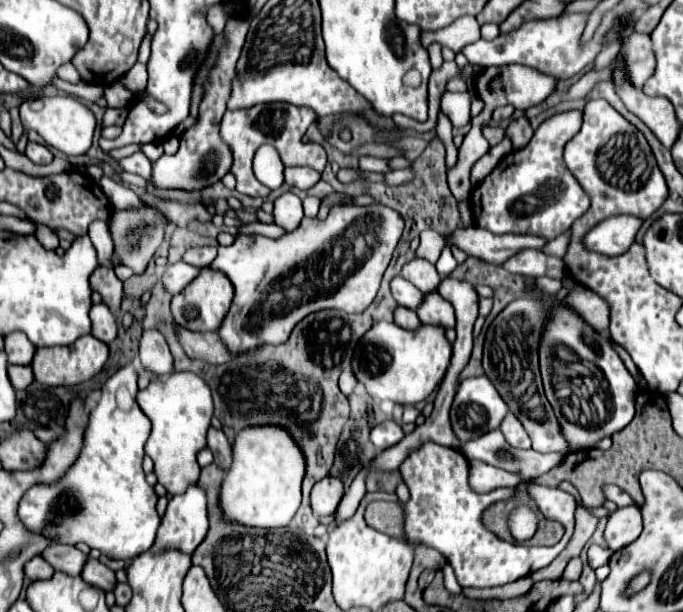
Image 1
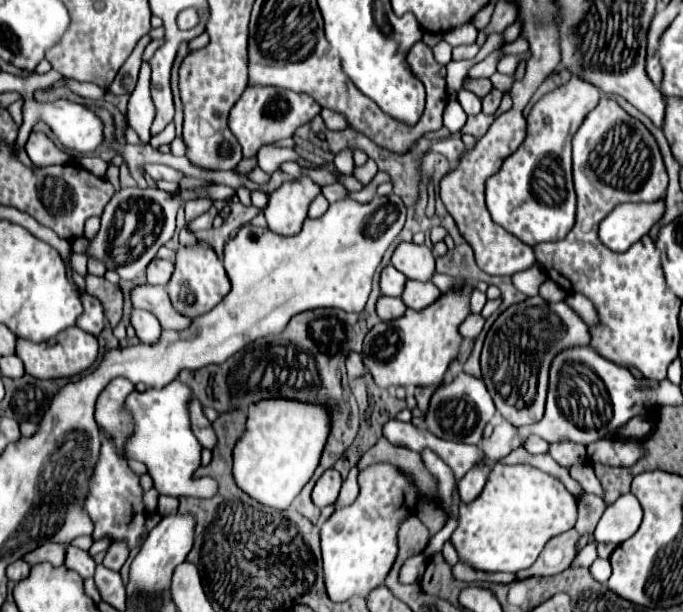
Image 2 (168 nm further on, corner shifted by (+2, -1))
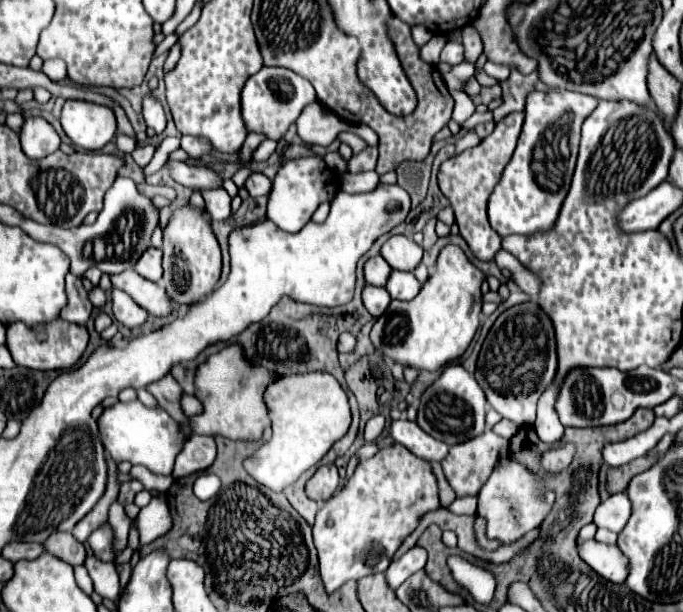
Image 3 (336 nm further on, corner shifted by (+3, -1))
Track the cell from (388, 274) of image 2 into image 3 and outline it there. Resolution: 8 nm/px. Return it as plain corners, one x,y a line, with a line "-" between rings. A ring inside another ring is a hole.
380,255
368,259
368,263
364,265
366,283
368,285
374,285
374,287
386,287
388,279
390,279
390,273
392,273
390,265

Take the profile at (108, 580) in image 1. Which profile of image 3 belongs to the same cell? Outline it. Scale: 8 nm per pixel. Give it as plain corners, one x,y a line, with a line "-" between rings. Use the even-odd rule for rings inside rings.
54,533
54,537
46,539
44,547
48,553
70,563
72,567
84,565
84,561
86,561
86,549
80,541
76,541
72,537
72,533

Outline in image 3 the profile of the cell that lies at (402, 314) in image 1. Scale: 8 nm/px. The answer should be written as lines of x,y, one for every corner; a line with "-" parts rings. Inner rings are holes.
366,285
364,291
362,291
362,301
364,301
364,307
370,311
372,317
380,317
388,309
392,297
386,289

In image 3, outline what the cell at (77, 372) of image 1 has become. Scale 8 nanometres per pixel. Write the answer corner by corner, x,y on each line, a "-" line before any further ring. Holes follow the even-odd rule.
52,321
46,329
38,329
38,333
30,333
26,325
8,325
6,331
6,347
14,357
14,363
26,369
36,371
56,371
56,369
70,369
78,363
88,347
90,335
86,327
66,323
66,321

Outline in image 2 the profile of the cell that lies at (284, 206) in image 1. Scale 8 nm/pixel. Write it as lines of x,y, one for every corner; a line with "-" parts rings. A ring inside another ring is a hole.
309,177
285,181
269,195
269,203
263,209
267,225
279,235
295,235
303,227
311,201
321,193
321,187

